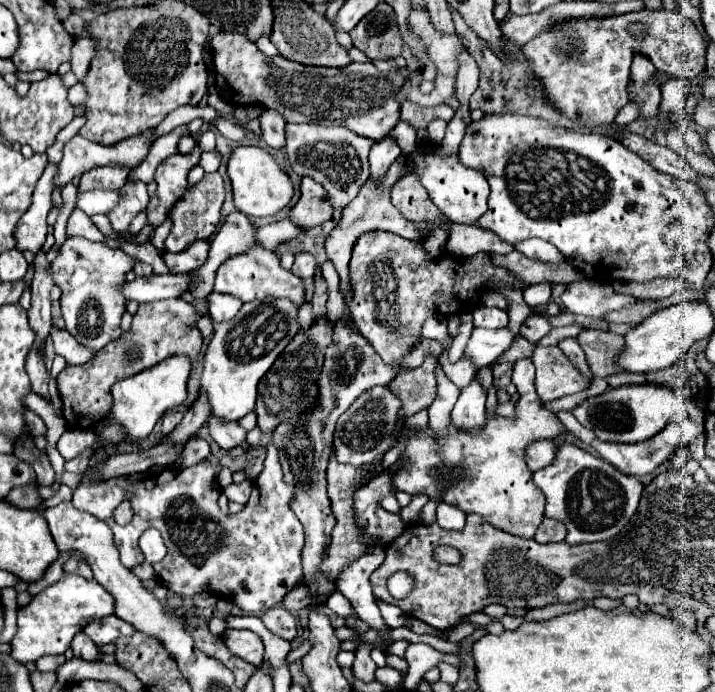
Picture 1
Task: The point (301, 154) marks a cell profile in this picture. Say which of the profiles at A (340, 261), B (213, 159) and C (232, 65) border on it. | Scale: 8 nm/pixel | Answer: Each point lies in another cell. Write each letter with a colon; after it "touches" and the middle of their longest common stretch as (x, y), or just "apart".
A: touches (351, 200)
B: apart
C: touches (333, 125)

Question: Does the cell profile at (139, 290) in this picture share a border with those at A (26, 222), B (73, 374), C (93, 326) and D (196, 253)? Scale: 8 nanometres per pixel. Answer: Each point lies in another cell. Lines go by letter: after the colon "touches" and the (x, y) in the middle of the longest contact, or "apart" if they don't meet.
A: apart
B: touches (159, 299)
C: touches (121, 291)
D: touches (178, 273)

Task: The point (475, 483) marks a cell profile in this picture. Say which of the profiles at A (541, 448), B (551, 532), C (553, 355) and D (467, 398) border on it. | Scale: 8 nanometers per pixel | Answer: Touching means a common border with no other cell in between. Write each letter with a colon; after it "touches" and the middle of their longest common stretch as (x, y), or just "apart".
A: touches (525, 448)
B: touches (537, 527)
C: touches (534, 380)
D: touches (483, 428)

